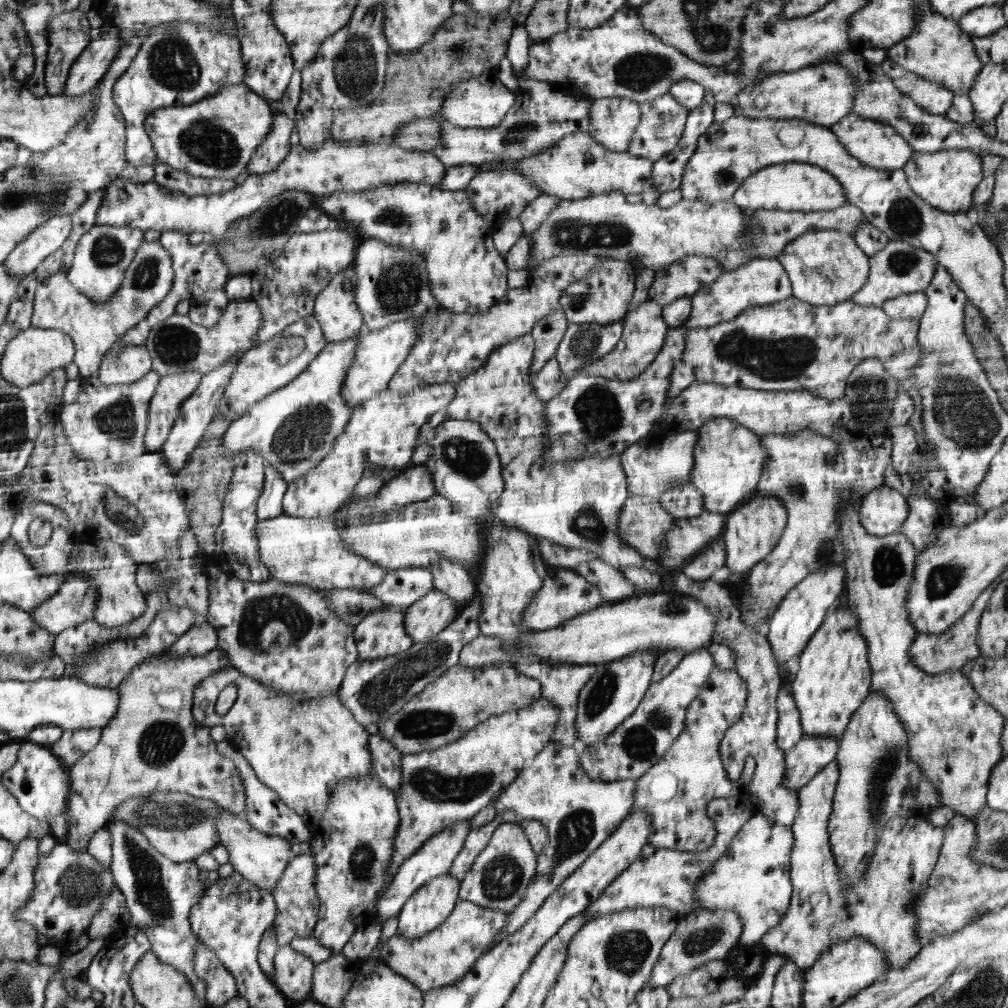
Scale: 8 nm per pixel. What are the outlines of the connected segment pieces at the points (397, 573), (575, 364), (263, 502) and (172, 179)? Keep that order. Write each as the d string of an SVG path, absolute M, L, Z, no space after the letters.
M409 567L388 571L384 582L380 585L376 585L372 589L358 590L376 595L391 608L404 610L433 589L433 577L430 569Z
M624 318L608 324L569 323L554 356L561 367L563 376L571 378L577 374L579 368L608 354L620 340L623 331L623 322Z
M266 465L263 491L257 504L257 523L283 515L282 502L286 489L287 482L279 472L273 466Z
M161 163L156 164L155 172L152 180L154 183L190 196L223 193L236 186L234 179L194 177L185 171Z

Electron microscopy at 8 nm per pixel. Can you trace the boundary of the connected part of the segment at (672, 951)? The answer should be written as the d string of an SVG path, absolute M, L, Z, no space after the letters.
M719 909L702 910L696 915L687 912L678 921L672 936L661 950L660 960L654 965L650 982L665 988L673 979L688 974L695 968L709 964L712 960L725 959L738 946L742 934L742 923L735 911Z

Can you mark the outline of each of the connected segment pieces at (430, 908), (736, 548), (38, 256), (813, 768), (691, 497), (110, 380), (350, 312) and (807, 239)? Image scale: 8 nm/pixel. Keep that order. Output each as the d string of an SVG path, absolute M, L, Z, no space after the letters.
M449 873L421 886L396 918L399 921L397 932L410 940L438 929L456 908L460 888L460 880Z
M757 493L754 497L727 514L725 518L723 542L726 547L725 566L731 574L744 574L778 545L787 524L788 512L782 500L775 496Z
M70 215L50 217L38 229L30 233L3 262L7 271L13 277L21 280L42 262L50 254L56 253L58 249L69 238L72 228Z
M834 737L802 738L785 753L786 772L784 786L800 792L823 766L836 759L839 740Z
M692 484L671 488L658 501L675 519L693 518L704 511L702 493Z
M125 344L118 356L108 352L103 357L97 376L106 385L132 384L149 374L151 369L152 355L145 344Z
M348 267L315 296L313 316L321 323L328 343L344 342L362 332L364 322L356 306L356 285L356 271Z
M834 229L815 230L802 234L781 250L777 259L791 280L793 296L813 306L835 306L849 301L869 277L869 256L862 252L853 236Z

